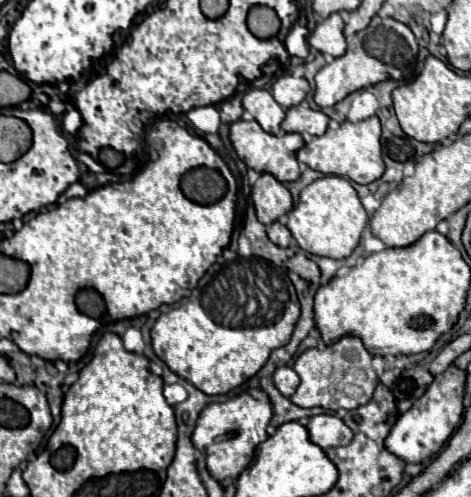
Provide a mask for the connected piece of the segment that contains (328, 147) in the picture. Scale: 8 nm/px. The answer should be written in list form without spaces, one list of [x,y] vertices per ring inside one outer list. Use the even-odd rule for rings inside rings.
[[[376,116],[362,122],[342,122],[338,130],[326,130],[322,136],[314,136],[298,150],[298,160],[308,164],[312,170],[322,174],[334,174],[342,178],[350,178],[358,184],[370,184],[384,174],[382,148],[380,148],[380,122]]]

